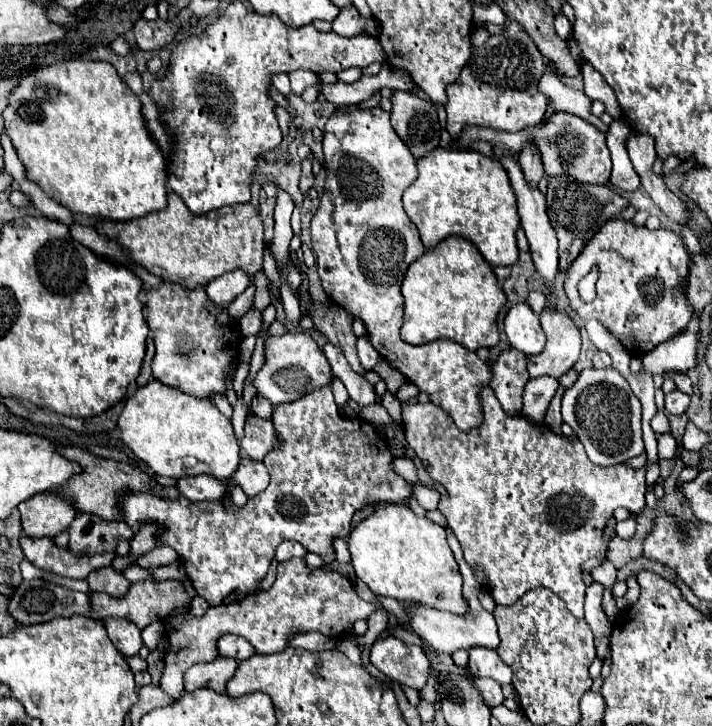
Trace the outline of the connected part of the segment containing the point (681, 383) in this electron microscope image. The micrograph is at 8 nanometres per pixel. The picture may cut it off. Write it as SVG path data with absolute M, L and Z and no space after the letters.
M667 373L667 377L671 377L675 383L677 383L677 389L691 395L691 379L683 373Z

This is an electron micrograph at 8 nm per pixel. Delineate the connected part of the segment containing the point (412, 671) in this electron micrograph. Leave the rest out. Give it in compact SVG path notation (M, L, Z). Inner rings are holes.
M391 635L373 643L371 663L383 675L413 689L421 689L429 677L429 661L425 653Z

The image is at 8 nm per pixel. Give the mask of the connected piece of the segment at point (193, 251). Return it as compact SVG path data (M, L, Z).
M169 191L169 205L163 211L155 211L155 213L149 213L149 215L143 215L131 221L99 221L97 231L117 241L125 249L129 249L131 257L137 263L141 263L149 273L165 281L181 283L189 289L195 289L197 285L205 287L211 279L227 271L243 269L249 277L253 277L257 271L263 269L263 249L265 249L263 221L261 221L259 211L255 211L253 205L225 205L207 215L191 215L183 199L177 193Z

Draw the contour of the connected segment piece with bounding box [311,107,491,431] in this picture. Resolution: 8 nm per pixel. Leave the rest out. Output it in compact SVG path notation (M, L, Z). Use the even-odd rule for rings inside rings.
M347 107L345 111L337 109L327 121L323 151L325 151L327 181L319 209L311 221L311 243L317 255L319 277L327 297L333 299L333 303L343 307L347 313L359 317L365 323L369 339L373 347L379 351L379 355L385 357L395 369L399 369L409 383L419 387L419 391L425 391L431 403L447 411L461 431L479 427L479 423L483 421L483 409L479 397L483 385L489 385L491 381L491 367L485 361L481 361L473 351L467 351L463 345L455 341L441 339L437 351L435 341L423 345L409 345L399 335L403 325L401 281L405 277L407 267L425 253L425 247L419 239L419 231L407 217L401 201L403 189L417 179L415 157L391 127L389 113L383 111L381 107L373 109Z

